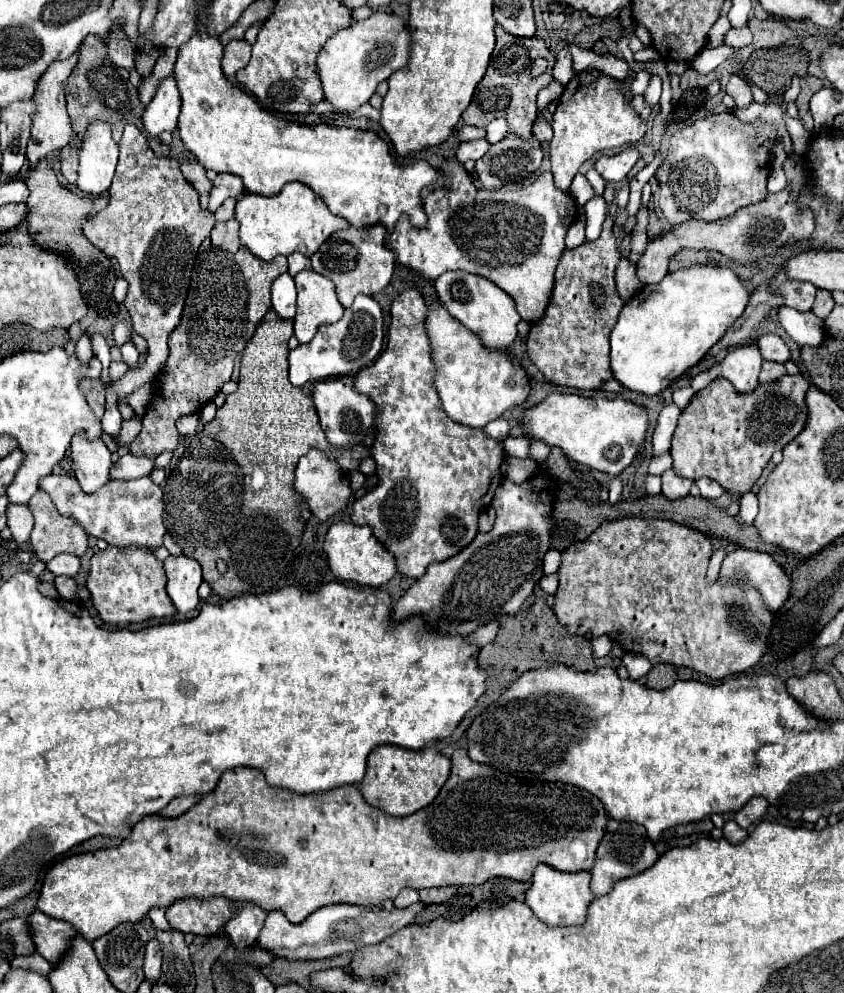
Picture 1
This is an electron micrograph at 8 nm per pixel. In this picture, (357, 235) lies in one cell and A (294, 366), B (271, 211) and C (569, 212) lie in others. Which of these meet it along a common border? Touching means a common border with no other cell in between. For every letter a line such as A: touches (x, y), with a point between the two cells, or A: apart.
A: touches (356, 297)
B: touches (326, 239)
C: touches (391, 249)

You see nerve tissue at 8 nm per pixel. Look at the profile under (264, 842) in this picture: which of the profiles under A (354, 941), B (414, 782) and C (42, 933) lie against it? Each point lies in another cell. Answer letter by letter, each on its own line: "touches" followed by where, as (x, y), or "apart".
A: touches (319, 908)
B: touches (410, 813)
C: touches (59, 919)

